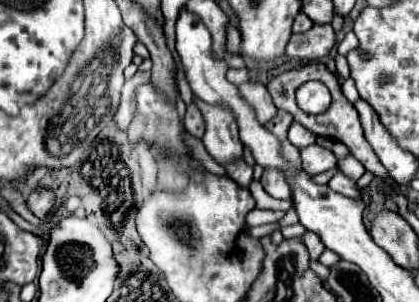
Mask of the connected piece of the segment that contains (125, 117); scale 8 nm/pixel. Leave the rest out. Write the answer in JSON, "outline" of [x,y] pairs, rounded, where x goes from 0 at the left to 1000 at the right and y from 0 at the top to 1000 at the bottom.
{"outline":[[[325,238],[315,258],[305,258],[305,265],[296,272],[291,331],[286,331],[277,391],[272,391],[272,404],[277,404],[277,417],[282,417],[286,430],[301,430],[301,424],[305,424],[305,411],[310,411],[310,397],[315,397],[315,377],[320,377],[320,364],[325,364],[320,291],[325,291],[329,278],[353,272],[353,258],[358,258],[358,238]]]}

